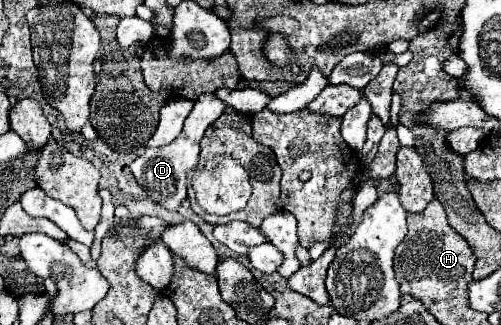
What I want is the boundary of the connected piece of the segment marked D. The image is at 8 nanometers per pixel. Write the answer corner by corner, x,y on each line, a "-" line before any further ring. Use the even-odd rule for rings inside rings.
202,94
202,98
196,100
194,110
190,112
190,116
186,118
182,134
174,142
170,142
168,146
162,146
162,148
146,148
130,164
130,170
132,170
134,178
138,180
138,184
148,188
152,198
158,204
162,204
164,208
168,208
168,210
178,210
180,208
182,200
186,198
186,174
190,170
194,170
196,164
198,164
202,134
212,122
216,122
222,116
224,110
226,110
226,102
222,102
216,94

